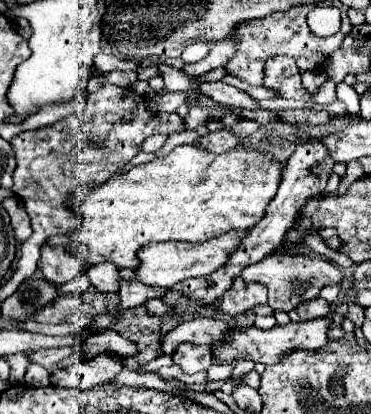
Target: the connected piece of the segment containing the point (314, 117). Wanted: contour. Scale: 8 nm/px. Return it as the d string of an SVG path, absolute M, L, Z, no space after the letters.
M286 109L278 111L278 115L288 123L310 123L310 125L328 123L332 119L332 115L328 115L326 111L316 111L316 109Z

